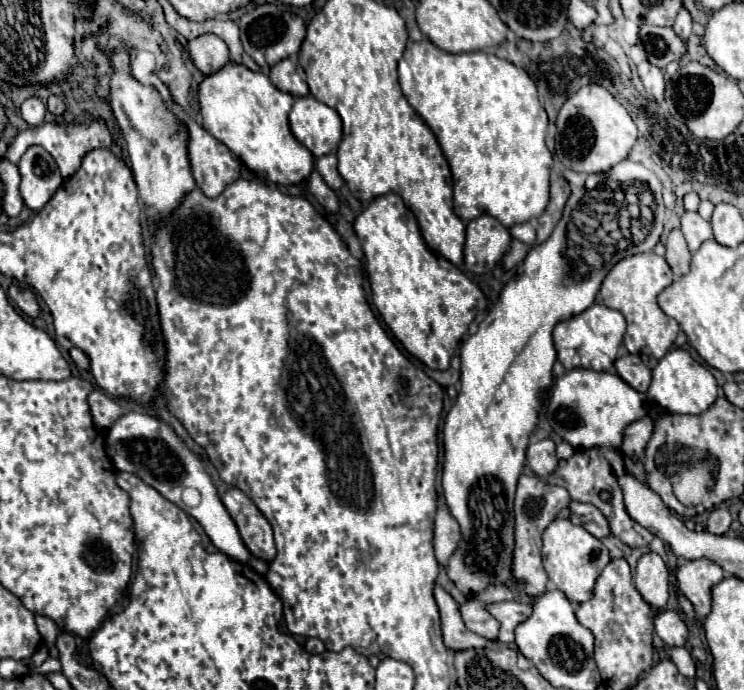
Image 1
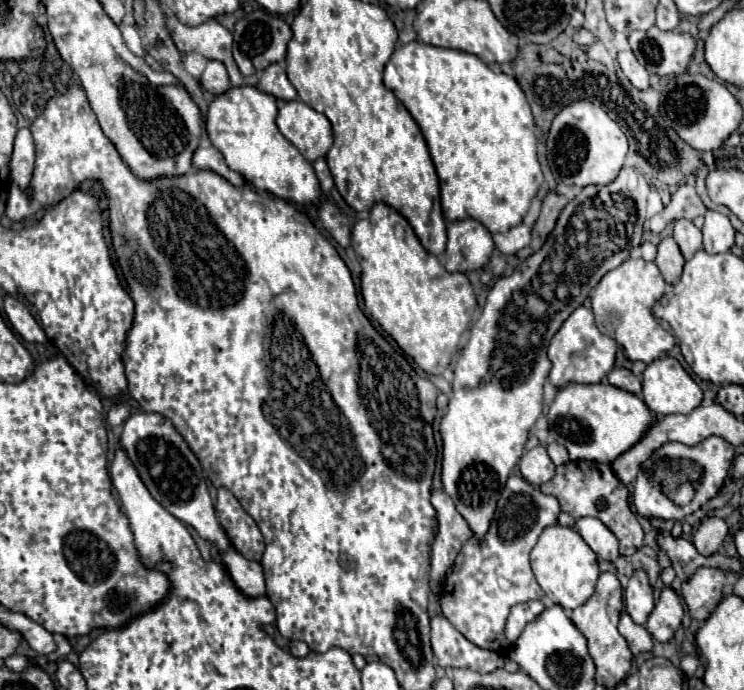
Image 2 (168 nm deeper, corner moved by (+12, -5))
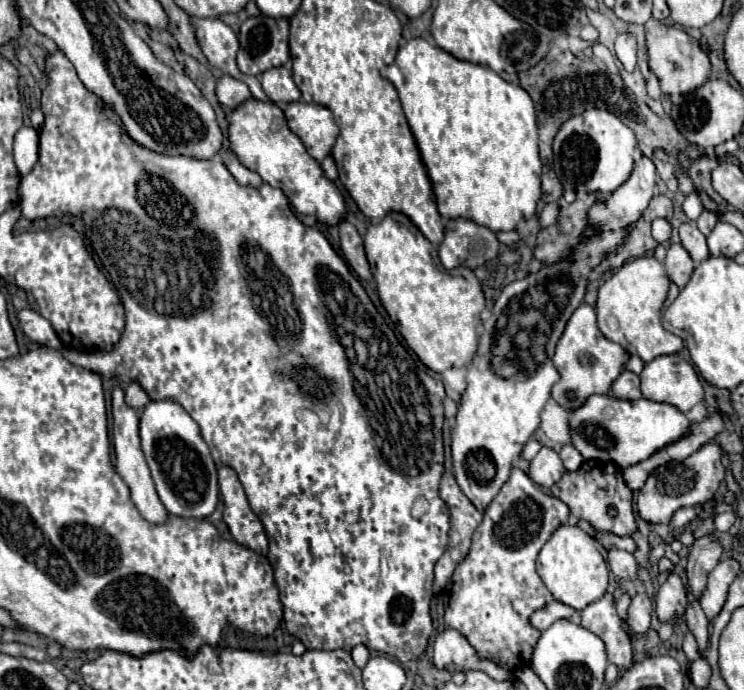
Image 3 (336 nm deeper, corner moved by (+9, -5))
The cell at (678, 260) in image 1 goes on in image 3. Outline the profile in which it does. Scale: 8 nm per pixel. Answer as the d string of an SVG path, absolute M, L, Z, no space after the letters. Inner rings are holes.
M673 243L669 249L667 249L667 259L665 259L665 271L669 275L669 279L679 287L683 289L693 273L695 265L693 265L693 259L691 255L683 249L683 245L679 243Z

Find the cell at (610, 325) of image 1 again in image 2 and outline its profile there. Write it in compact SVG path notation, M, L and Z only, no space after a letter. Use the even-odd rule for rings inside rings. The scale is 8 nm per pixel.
M578 307L552 337L548 347L548 359L552 361L550 381L554 387L564 387L566 383L600 383L608 371L614 367L616 359L616 341L598 331L594 315L588 307Z

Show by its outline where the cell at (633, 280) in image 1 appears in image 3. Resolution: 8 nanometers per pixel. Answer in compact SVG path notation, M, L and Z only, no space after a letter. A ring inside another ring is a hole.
M639 257L627 261L599 289L597 321L601 333L607 339L619 343L627 353L639 355L645 363L659 355L679 353L685 347L683 339L665 331L661 325L661 307L667 299L669 283L671 281L663 263L659 263L655 257Z

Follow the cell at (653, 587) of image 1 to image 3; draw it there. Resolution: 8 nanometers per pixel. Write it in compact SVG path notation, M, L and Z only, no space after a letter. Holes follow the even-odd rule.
M645 593L635 595L627 609L627 629L633 635L647 635L651 627L651 613L653 613L653 601Z

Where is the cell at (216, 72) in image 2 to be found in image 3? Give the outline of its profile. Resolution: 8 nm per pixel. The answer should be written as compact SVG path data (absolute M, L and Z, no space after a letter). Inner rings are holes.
M223 75L217 83L217 99L221 105L235 109L235 107L243 105L247 99L251 99L251 91L243 81Z

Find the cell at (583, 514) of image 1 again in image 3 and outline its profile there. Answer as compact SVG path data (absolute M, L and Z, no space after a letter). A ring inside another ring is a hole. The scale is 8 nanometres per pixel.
M609 549L609 567L621 579L637 579L637 559L629 551Z

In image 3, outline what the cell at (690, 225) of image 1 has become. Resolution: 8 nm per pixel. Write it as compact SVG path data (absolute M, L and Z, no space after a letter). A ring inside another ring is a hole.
M683 223L679 227L679 235L681 235L681 245L689 251L689 255L693 257L693 261L697 265L701 261L709 259L709 247L707 247L707 241L705 241L705 235L697 229L697 225Z

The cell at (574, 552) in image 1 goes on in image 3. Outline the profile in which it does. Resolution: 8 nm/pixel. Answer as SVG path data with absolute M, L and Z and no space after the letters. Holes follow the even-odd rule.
M561 525L543 545L537 559L537 571L553 597L577 611L599 601L605 595L609 583L609 569L597 549L597 541L583 529L571 525Z

